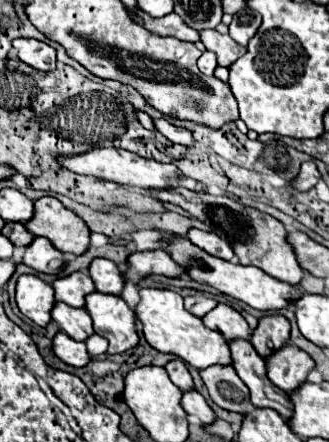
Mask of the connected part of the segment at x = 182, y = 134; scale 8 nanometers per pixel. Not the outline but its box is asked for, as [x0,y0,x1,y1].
[147,108,195,146]

